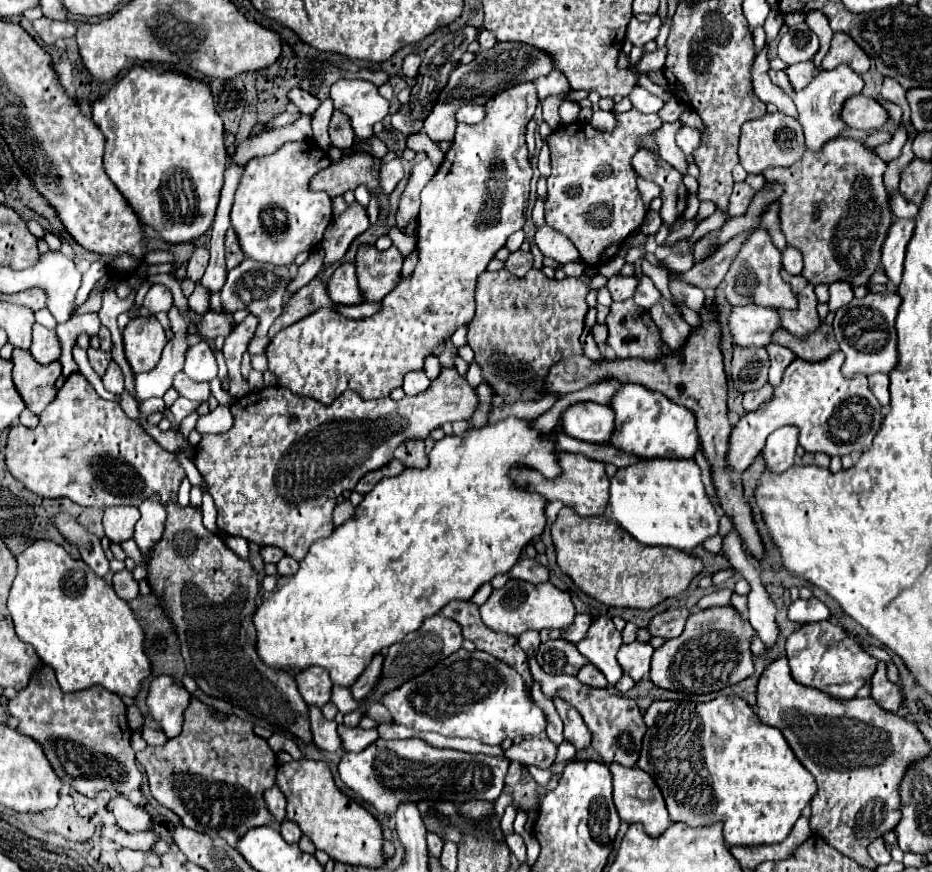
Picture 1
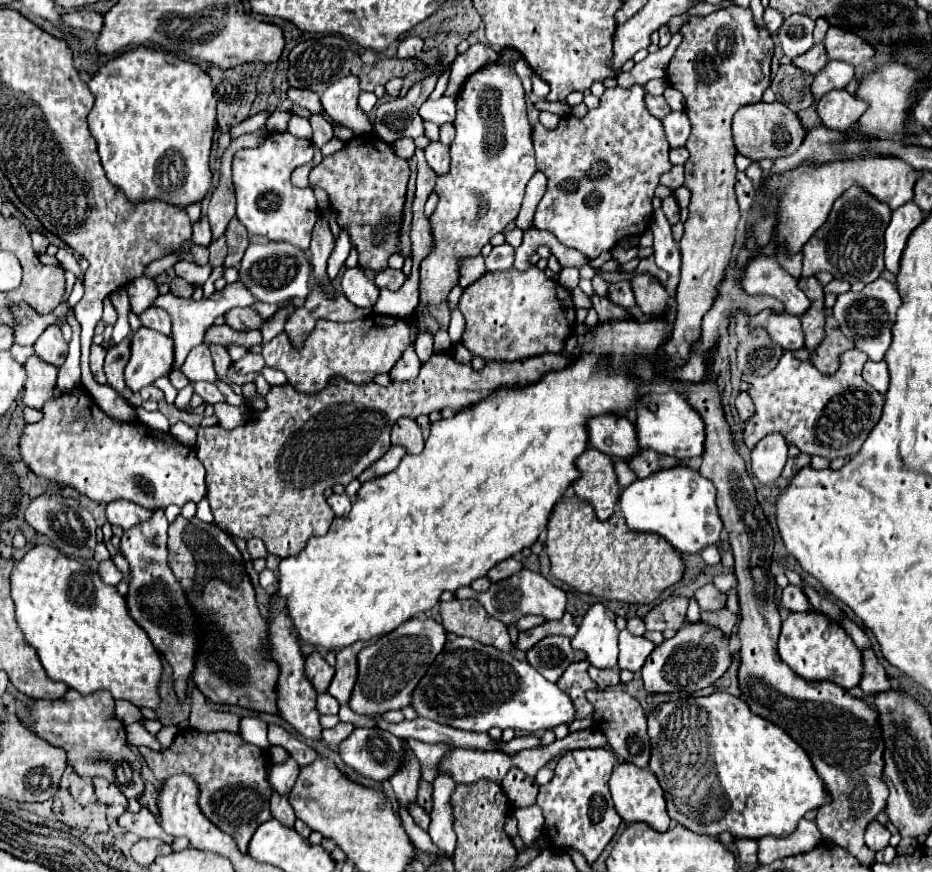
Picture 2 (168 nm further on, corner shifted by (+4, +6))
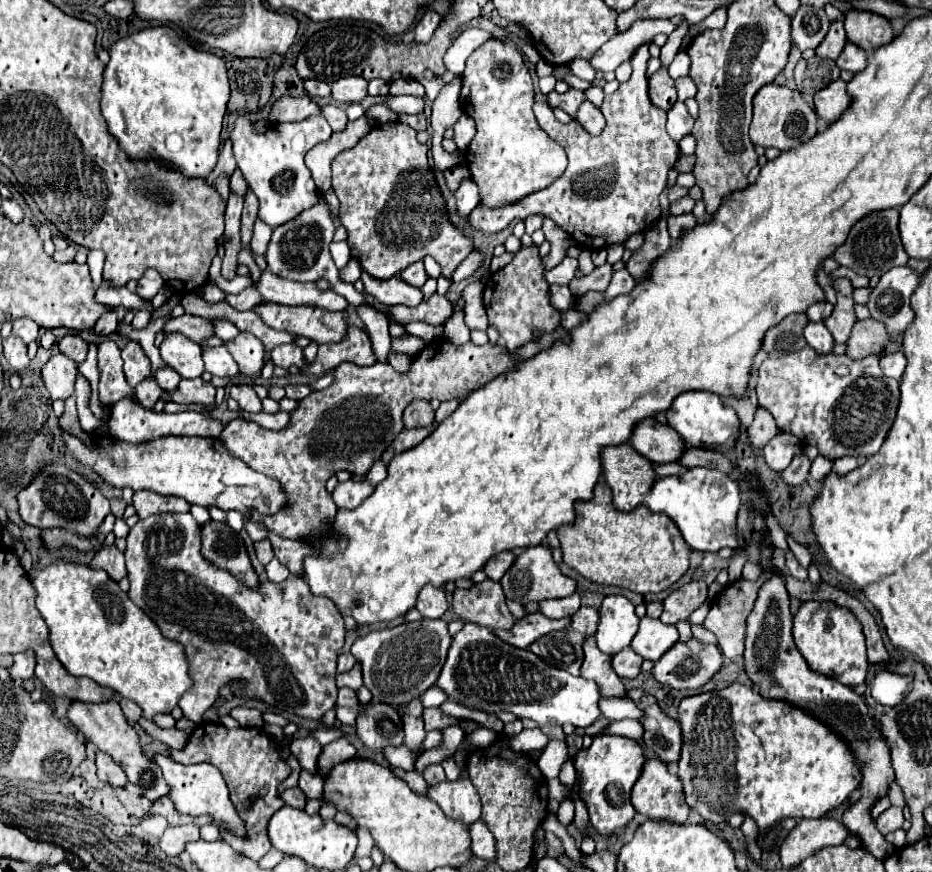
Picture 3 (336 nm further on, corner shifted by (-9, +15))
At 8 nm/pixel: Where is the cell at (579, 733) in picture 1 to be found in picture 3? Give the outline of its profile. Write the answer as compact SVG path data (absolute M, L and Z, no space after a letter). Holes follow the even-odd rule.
M589 637L587 643L583 643L583 651L585 661L581 665L581 675L585 679L593 679L601 687L603 697L621 697L627 689L611 667L611 655L599 651L595 637Z

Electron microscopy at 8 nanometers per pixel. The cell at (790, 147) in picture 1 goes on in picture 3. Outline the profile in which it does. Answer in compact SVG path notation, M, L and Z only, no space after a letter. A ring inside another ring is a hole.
M765 85L753 97L753 123L749 127L749 137L755 145L777 147L781 151L799 147L807 143L817 133L817 115L805 103L799 91L791 91L785 85Z

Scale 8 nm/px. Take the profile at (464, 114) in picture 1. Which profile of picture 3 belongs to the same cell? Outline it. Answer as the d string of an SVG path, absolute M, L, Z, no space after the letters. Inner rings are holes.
M403 95L403 97L387 97L385 105L395 111L395 113L421 113L425 103L421 97L413 97L413 95Z

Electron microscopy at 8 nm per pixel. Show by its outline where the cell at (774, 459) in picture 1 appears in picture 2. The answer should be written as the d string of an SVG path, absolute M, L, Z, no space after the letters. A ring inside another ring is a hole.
M768 434L754 448L754 476L762 484L770 484L780 478L788 458L788 446L782 434Z

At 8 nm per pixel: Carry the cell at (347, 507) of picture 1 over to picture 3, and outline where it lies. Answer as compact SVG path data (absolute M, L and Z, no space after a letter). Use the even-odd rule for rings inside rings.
M345 481L345 483L337 483L337 487L331 495L339 509L355 509L369 497L371 491L373 491L373 485L369 485L367 481L363 481L363 483Z

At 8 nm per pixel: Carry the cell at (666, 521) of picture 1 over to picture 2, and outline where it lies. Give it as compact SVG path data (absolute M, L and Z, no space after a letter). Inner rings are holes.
M674 466L670 470L662 470L662 474L650 474L650 478L642 478L626 486L614 506L616 514L622 514L628 528L634 532L652 532L662 538L666 538L676 550L680 552L700 552L708 544L720 542L722 532L722 520L716 510L716 490L710 480L700 476L696 470L688 466Z

